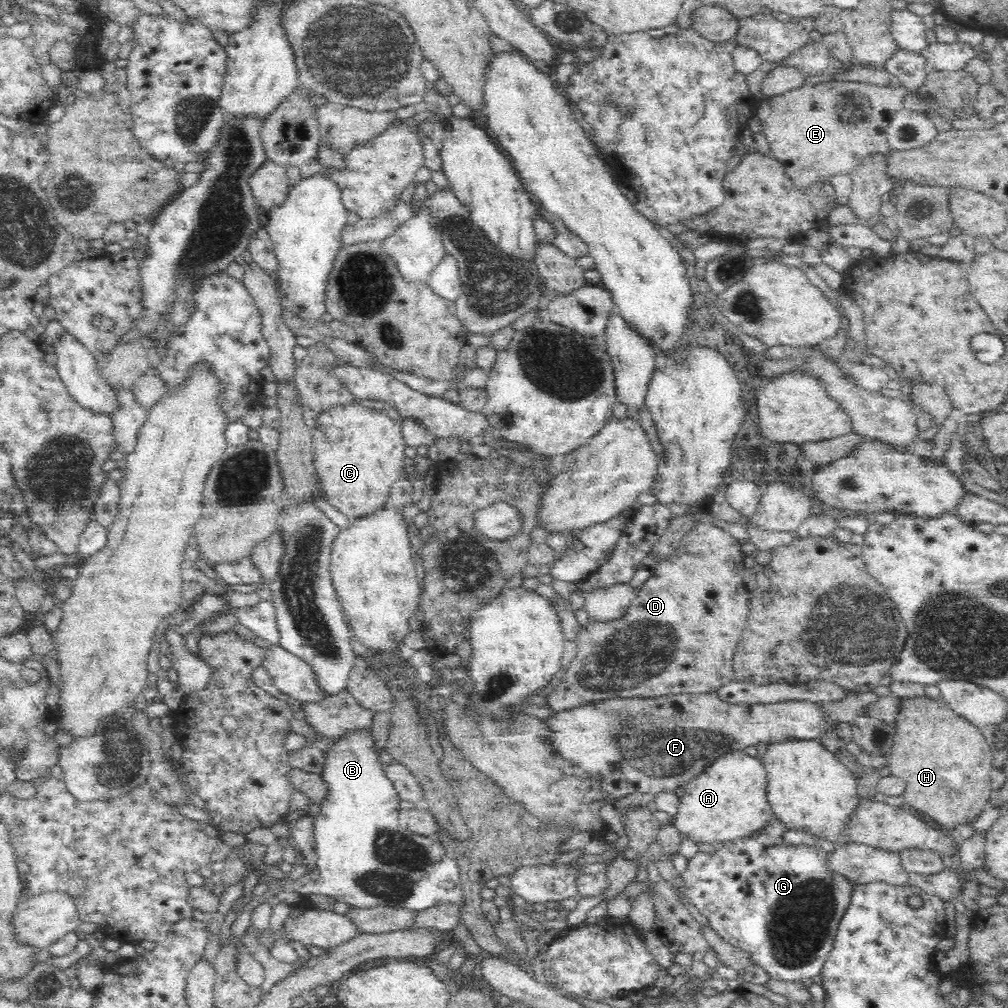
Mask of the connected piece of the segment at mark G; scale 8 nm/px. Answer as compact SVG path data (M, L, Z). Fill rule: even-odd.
M773 818L773 821L766 826L766 829L761 830L760 833L753 837L743 838L741 841L736 841L731 845L724 845L713 855L698 852L695 857L688 860L687 869L681 876L688 889L691 903L698 908L700 914L706 916L710 927L724 940L746 952L750 952L755 962L767 971L770 978L786 982L802 982L802 980L810 980L810 978L822 974L824 963L833 949L840 920L846 910L846 906L848 906L848 902L850 902L852 885L844 878L839 878L836 874L831 874L826 869L826 851L813 846L786 845L784 839L782 839L782 834L786 831L786 828L778 823L776 818Z

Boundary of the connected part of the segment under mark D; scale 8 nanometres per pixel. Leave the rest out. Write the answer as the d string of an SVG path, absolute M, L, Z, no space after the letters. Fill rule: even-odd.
M700 519L695 522L690 532L682 539L678 550L674 555L670 555L664 562L658 563L652 575L638 589L628 607L626 616L614 622L593 623L588 621L585 627L581 627L577 636L577 655L566 668L567 671L563 676L563 681L557 685L553 693L547 697L548 707L554 711L570 710L570 708L578 708L584 704L600 702L600 700L610 699L633 699L633 698L656 698L672 696L677 694L702 694L711 693L718 690L721 686L734 681L736 678L734 657L741 636L748 626L749 619L749 599L750 592L744 584L744 556L741 544L738 543L734 536L729 532L714 525L710 520Z

